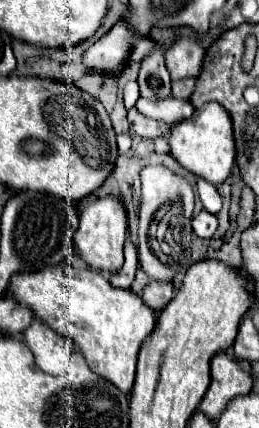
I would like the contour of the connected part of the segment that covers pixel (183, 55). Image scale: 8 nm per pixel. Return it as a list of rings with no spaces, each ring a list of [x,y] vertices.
[[[192,36],[178,38],[166,50],[166,66],[172,80],[194,78],[202,68],[202,58],[204,58],[204,50]]]

